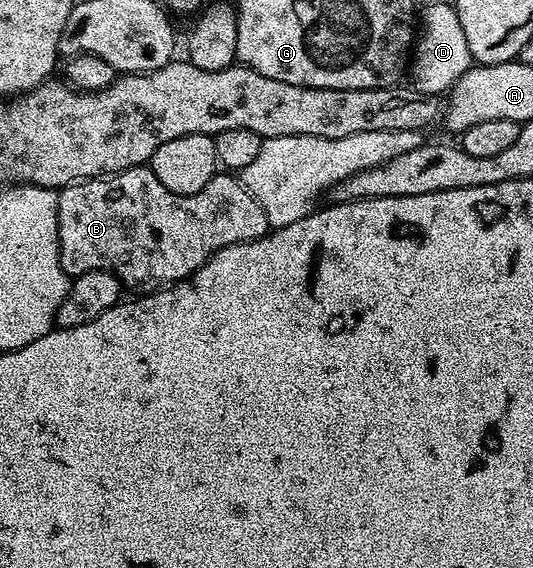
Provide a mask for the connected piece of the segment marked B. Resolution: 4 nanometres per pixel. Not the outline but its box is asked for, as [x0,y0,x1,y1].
[56,165,270,291]

